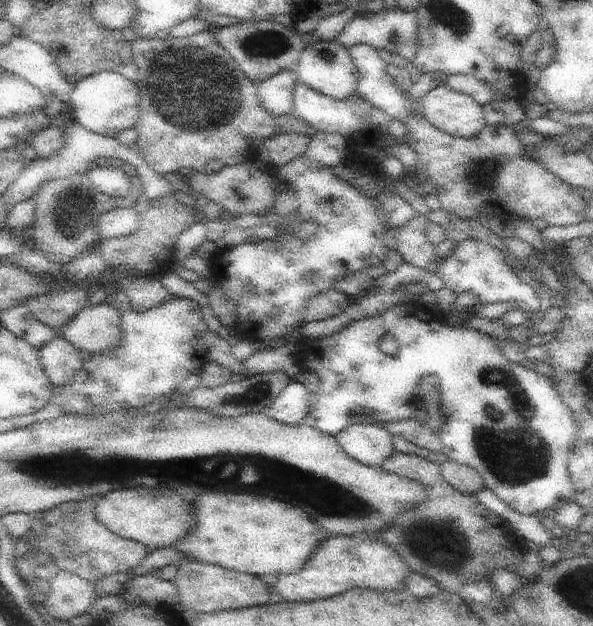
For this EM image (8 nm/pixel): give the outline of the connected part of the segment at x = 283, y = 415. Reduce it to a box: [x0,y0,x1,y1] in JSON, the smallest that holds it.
[265,380,312,424]

